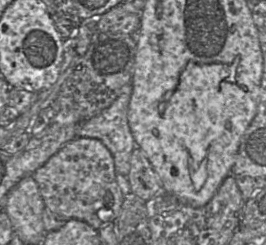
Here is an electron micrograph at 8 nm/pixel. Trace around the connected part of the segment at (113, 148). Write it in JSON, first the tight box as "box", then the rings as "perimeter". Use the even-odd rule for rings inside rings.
{"box":[76,81,135,176],"perimeter":[[[131,81],[124,85],[114,102],[98,115],[77,126],[76,137],[99,140],[111,153],[115,172],[127,176],[135,140],[128,125],[127,110],[132,93]]]}

